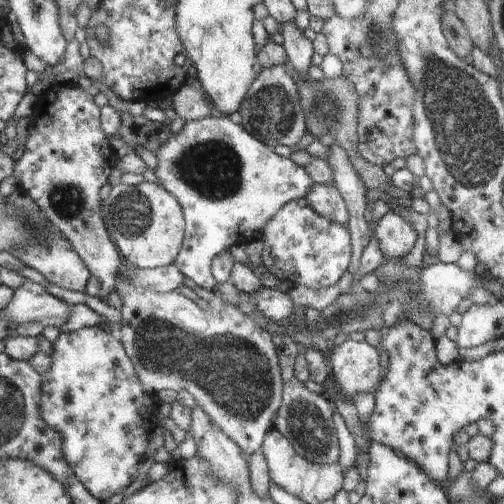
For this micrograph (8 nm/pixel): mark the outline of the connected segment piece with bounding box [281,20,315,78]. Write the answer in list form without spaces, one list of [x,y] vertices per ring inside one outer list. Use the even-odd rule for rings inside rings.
[[[295,20],[283,24],[281,31],[284,37],[282,47],[286,50],[287,61],[302,78],[308,78],[308,70],[312,64],[314,48],[312,41],[296,28]]]

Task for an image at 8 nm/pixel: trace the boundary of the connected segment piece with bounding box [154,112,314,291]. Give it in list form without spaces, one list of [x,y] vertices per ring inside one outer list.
[[[216,112],[207,118],[186,122],[178,134],[174,134],[164,146],[156,150],[155,155],[158,158],[158,168],[154,173],[159,186],[178,200],[185,219],[184,239],[174,266],[184,277],[210,291],[217,284],[211,274],[212,260],[220,252],[232,249],[235,245],[246,245],[252,238],[260,236],[264,224],[282,206],[306,198],[308,190],[314,186],[304,167],[297,166],[289,158],[278,156],[274,149],[253,138],[240,124],[235,124],[230,116]]]

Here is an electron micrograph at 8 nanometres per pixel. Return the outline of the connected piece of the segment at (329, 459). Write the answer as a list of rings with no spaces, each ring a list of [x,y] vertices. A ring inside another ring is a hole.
[[[295,377],[284,384],[282,405],[273,420],[273,429],[279,431],[294,448],[294,451],[312,464],[336,464],[340,457],[338,436],[333,423],[334,405],[322,395],[304,388],[304,383]]]

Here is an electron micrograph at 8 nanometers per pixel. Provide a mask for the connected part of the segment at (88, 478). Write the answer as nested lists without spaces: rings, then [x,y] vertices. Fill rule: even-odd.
[[[98,326],[60,333],[49,355],[52,364],[42,375],[41,417],[61,436],[72,473],[103,503],[136,480],[148,437],[158,426],[148,415],[156,397],[146,394],[120,340]]]

